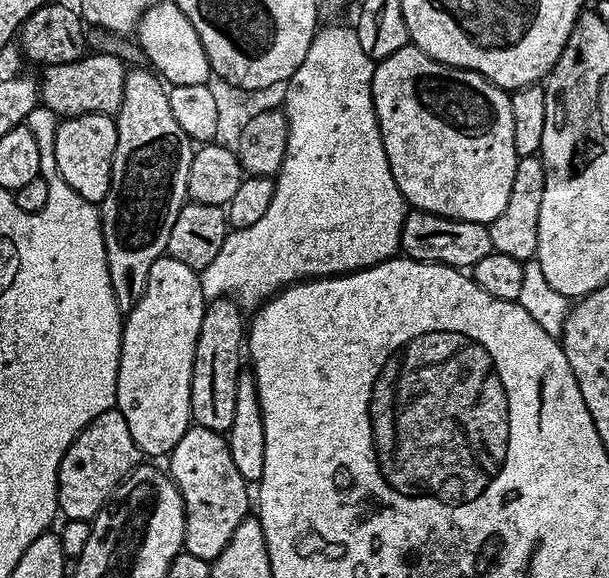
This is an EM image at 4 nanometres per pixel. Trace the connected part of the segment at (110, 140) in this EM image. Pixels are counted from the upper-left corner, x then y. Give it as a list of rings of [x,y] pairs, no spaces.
[[[77,114],[63,119],[52,142],[52,158],[56,161],[55,173],[78,196],[90,203],[99,204],[110,192],[112,161],[118,144],[116,120],[111,114]]]

